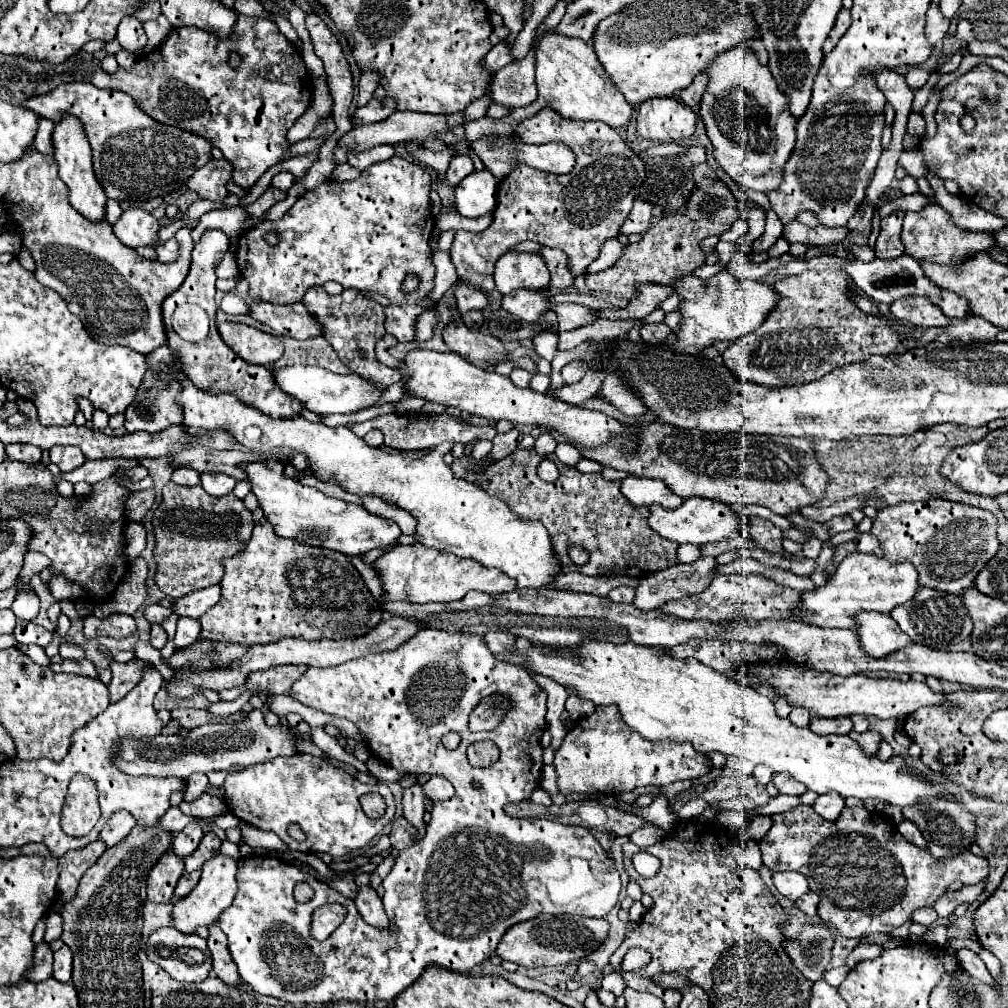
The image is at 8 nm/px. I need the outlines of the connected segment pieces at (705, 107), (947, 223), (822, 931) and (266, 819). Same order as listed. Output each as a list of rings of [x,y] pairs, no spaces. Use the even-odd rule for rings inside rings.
[[[737,45],[731,51],[725,51],[715,59],[715,63],[707,69],[709,75],[709,87],[699,103],[699,115],[707,127],[707,137],[713,143],[715,159],[725,169],[725,173],[735,179],[739,185],[769,193],[773,189],[779,189],[783,183],[783,167],[787,159],[791,157],[791,151],[795,149],[795,127],[797,119],[791,115],[787,107],[787,95],[779,91],[779,85],[775,79],[771,79],[771,71],[763,67],[753,51],[747,45]]]
[[[929,203],[921,211],[905,211],[901,239],[905,245],[905,255],[917,261],[931,261],[931,263],[945,263],[945,265],[957,265],[969,255],[977,251],[987,251],[995,245],[993,237],[987,233],[971,233],[955,227],[951,215],[935,203]]]
[[[807,925],[797,939],[785,939],[783,947],[793,959],[797,969],[811,981],[823,979],[825,967],[829,963],[835,931],[827,927]]]
[[[309,753],[277,757],[273,761],[229,773],[225,779],[225,803],[227,809],[247,825],[277,833],[291,851],[329,853],[333,857],[343,857],[349,851],[365,847],[395,815],[393,795],[385,783],[363,785],[345,771],[331,767],[327,761]],[[371,791],[383,795],[387,803],[387,811],[379,819],[369,819],[359,805],[359,797]],[[289,823],[297,823],[305,831],[307,839],[303,843],[297,843],[287,835]]]

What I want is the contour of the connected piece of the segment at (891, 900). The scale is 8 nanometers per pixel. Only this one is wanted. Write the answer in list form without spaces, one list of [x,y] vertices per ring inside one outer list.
[[[799,805],[787,813],[777,813],[771,817],[773,827],[761,839],[759,847],[763,853],[763,863],[771,871],[799,871],[807,877],[811,891],[819,893],[819,917],[835,927],[843,937],[865,937],[871,933],[891,933],[903,923],[911,921],[913,911],[923,907],[933,907],[937,899],[955,881],[965,885],[979,883],[987,877],[987,861],[975,857],[973,853],[959,853],[951,859],[937,861],[931,859],[929,851],[909,843],[895,825],[887,823],[883,813],[867,809],[843,809],[839,819],[827,821],[815,815],[811,805]]]

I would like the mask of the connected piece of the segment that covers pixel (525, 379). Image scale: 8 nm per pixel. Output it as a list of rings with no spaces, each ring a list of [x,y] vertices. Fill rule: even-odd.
[[[515,367],[509,377],[511,377],[511,381],[513,381],[515,385],[519,385],[519,387],[529,387],[529,383],[531,383],[531,373],[525,371],[525,369],[521,369],[521,367]]]

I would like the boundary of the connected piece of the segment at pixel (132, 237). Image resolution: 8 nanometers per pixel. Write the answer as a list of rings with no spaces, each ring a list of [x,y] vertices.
[[[129,207],[121,213],[119,221],[113,225],[113,233],[117,239],[129,247],[139,245],[155,245],[157,243],[157,219],[139,207]]]

